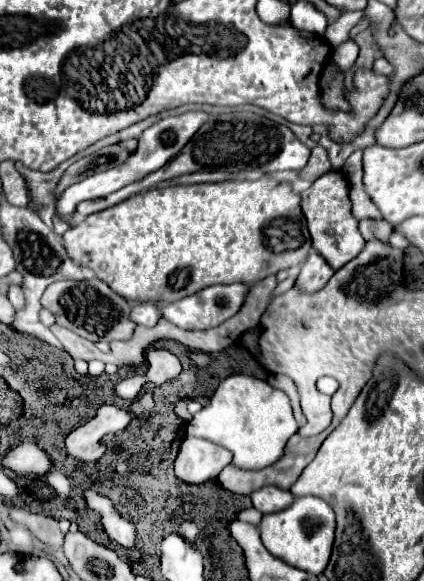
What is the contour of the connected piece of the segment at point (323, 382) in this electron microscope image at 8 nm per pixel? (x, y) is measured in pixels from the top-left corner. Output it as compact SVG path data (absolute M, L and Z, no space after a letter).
M320 377L316 381L316 387L320 393L326 393L326 395L334 395L334 391L338 389L338 381L334 377Z

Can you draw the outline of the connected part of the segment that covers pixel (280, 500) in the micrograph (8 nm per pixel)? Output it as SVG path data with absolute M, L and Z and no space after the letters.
M268 485L268 487L262 487L262 489L254 491L252 501L254 501L254 507L260 513L276 513L276 511L288 509L292 505L292 501L294 501L294 495L290 491L286 491L286 489Z

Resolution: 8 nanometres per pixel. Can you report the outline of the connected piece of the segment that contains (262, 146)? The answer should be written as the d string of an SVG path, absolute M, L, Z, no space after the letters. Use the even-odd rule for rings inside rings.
M214 107L208 121L198 129L198 133L188 141L188 145L162 169L146 175L142 181L148 183L148 189L160 181L174 179L186 173L196 171L222 171L222 173L274 173L274 171L300 171L310 157L310 149L300 143L294 133L268 117L238 111L228 107Z

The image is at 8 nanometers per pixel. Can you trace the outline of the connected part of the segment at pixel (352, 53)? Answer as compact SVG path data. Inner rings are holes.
M348 39L348 41L344 41L344 43L340 43L336 49L334 49L334 61L342 67L342 71L346 71L346 69L350 69L352 65L354 65L354 61L356 61L356 57L358 57L358 45L352 41L352 39Z

